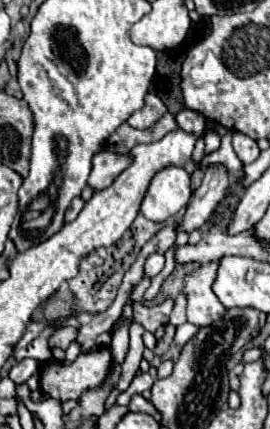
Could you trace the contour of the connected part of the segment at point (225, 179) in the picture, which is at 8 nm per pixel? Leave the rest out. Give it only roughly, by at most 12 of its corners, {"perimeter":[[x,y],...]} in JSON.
{"perimeter":[[224,165],[206,167],[180,231],[202,227],[218,209],[230,177]]}

